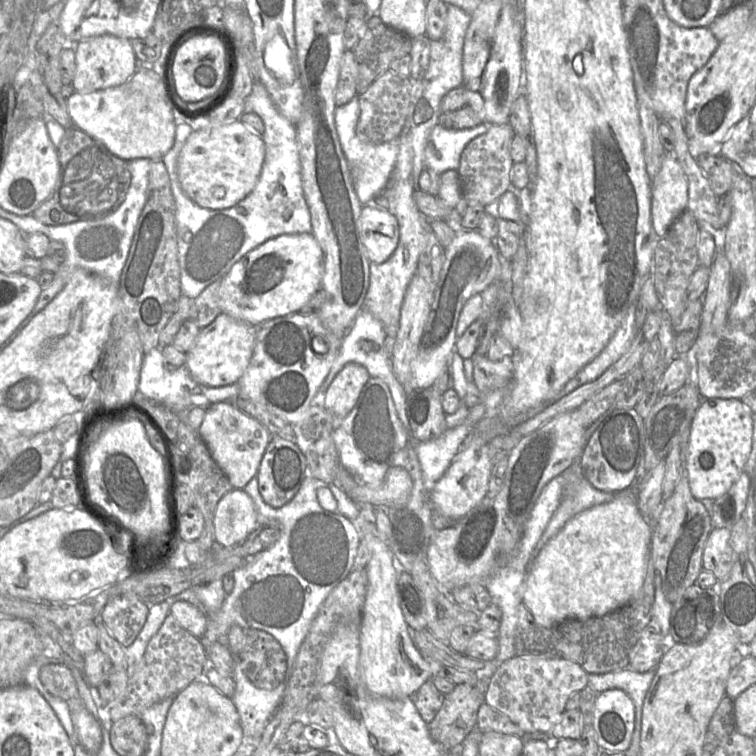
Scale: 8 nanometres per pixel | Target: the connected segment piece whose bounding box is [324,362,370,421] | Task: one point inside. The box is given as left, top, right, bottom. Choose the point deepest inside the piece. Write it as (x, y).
(342, 394)

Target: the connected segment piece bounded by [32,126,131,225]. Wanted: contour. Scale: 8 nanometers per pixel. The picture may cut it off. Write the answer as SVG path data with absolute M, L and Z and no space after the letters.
M67 127L58 150L60 174L51 197L32 215L46 225L97 220L113 213L124 201L131 183L128 162L112 154L106 146L79 128Z

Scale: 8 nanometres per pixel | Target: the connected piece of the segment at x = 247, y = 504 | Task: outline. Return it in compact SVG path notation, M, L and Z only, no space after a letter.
M232 489L218 502L214 514L214 542L231 547L243 542L259 526L258 514L243 489Z

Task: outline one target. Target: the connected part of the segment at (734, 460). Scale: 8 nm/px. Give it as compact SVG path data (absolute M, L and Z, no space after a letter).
M703 398L692 419L686 471L692 495L712 500L724 495L743 473L753 438L753 412L737 398Z

